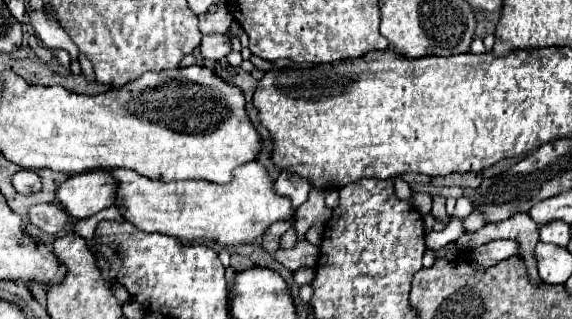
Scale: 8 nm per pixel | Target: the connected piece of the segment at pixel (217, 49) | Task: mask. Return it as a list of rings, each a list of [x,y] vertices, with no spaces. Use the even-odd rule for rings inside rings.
[[[204,34],[200,42],[200,54],[208,60],[220,60],[230,52],[230,40],[224,34]]]

